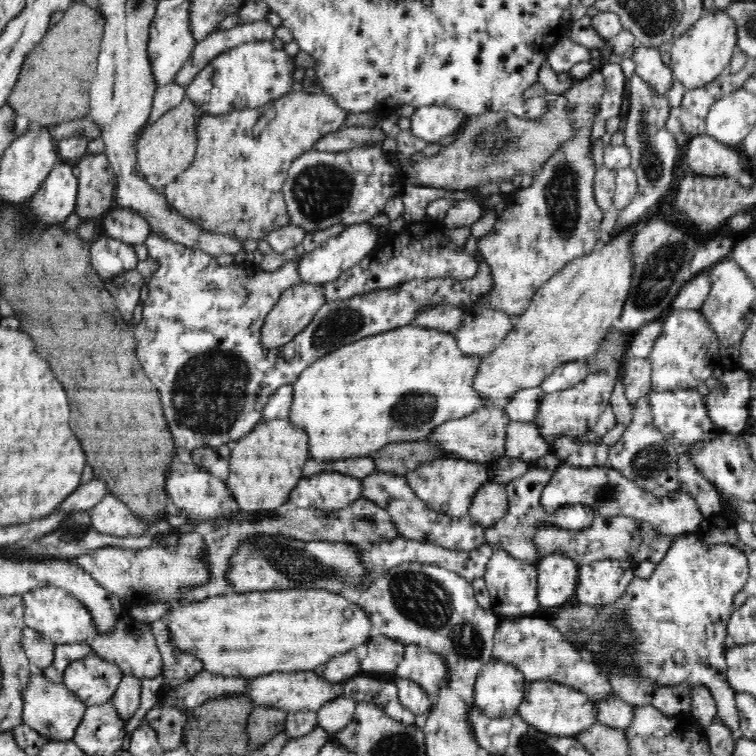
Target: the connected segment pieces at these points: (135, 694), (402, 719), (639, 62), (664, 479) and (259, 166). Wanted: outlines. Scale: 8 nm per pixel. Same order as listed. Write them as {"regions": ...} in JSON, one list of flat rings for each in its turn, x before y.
{"regions":[[[123,675,110,702,127,724,140,708,141,679,134,675]],[[360,672,344,682,343,696,356,702,376,704,387,716,398,723,422,724,422,719,412,715,412,712,401,704,398,687,391,678,370,676]],[[638,42,631,59,635,63,635,73,644,78,644,82,658,94,668,95,668,90,674,80,671,67,662,60,661,52,657,48,642,46]],[[646,395,635,402,632,422,626,427,621,438,609,447,608,464,621,475,636,483,645,491,657,497,674,494,679,489,678,465,676,449,664,438,664,435,654,427,651,406]],[[290,91,284,96,280,96,278,100,268,102,264,106,258,108,244,108,244,110,237,110,220,114,218,116,200,115,198,120,198,127,196,127,197,134,197,151,192,161,192,164,184,172,180,172,176,176,176,180,164,186,164,195,170,206,174,208,181,216,184,216,190,222,198,224,205,232,218,235,228,235,236,240,254,240,260,242,268,238,268,234,291,224,290,216,288,215,285,198,281,190,287,177,287,172,295,158,304,154,306,151,311,151,315,144,323,138,324,135,340,129,344,124,347,112,342,110,338,103,330,95,319,93,307,93,306,91]]]}

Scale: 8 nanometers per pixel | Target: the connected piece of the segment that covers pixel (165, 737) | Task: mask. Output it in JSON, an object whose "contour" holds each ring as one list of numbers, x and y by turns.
{"contour":[[160,702,146,712,144,722,158,735,158,743,167,751,183,744,183,730,188,722,188,713,175,708,161,708]]}

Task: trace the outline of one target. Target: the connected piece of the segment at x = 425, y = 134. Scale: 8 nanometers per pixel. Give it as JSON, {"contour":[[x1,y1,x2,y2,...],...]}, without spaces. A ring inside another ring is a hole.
{"contour":[[449,106,415,107,410,116,411,133,427,143,438,142,444,136,458,134,466,116,462,110]]}

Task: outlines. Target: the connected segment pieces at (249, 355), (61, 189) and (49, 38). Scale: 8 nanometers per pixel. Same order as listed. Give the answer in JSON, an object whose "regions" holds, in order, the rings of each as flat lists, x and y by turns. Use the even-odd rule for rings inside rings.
{"regions":[[[153,231,145,246,149,257,159,262,159,268,148,283,148,298,142,303,143,317,133,331,137,358,162,396,164,414,176,447,188,452,204,446,216,449,232,440,239,441,257,425,268,398,277,388,292,384,307,366,330,352,364,337,410,325,415,316,428,307,454,306,468,310,476,306,484,296,490,295,495,287,490,265,481,259,480,269,472,280,408,281,394,288,369,291,368,294,345,301,326,302,318,309,310,324,288,341,288,344,278,349,264,349,264,344,260,344,260,333,266,315,281,293,300,280,299,264,304,251,296,249,286,256,285,263,280,268,272,272,236,262,221,266,210,254,173,242,169,237]],[[58,162,28,203,28,217,52,227,74,213,78,183,76,166]],[[72,2,63,15,58,24,45,32,44,38,32,48,32,52,26,54,18,80,7,98,7,104,11,105,15,114,26,116,30,124,57,125,86,117,89,112,89,88,97,69,105,21,100,11,88,7,84,2]]]}

